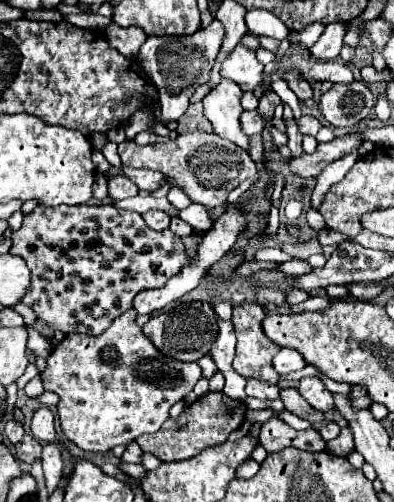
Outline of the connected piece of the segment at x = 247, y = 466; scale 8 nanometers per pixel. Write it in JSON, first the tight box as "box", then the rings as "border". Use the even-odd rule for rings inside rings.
{"box":[237,459,259,479],"border":[[[247,459],[247,461],[237,469],[237,477],[239,477],[239,479],[251,479],[257,471],[259,471],[259,463],[257,463],[255,459]]]}

